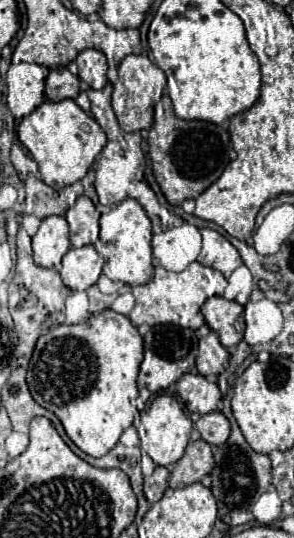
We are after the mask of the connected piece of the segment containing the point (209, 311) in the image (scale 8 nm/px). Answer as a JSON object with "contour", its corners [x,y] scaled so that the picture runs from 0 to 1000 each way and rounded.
{"contour":[[[721,550],[694,561],[687,584],[701,602],[748,625],[748,636],[782,647],[803,643],[827,630],[823,617],[803,617],[799,602],[810,587],[830,580],[830,571],[810,561],[769,558],[755,550]]]}

